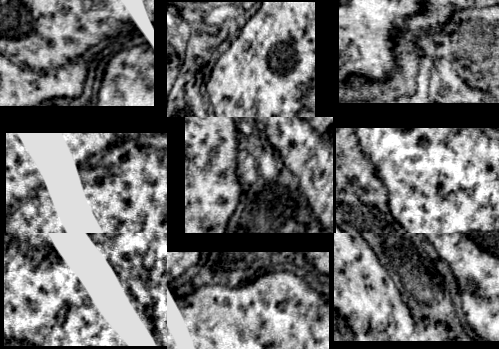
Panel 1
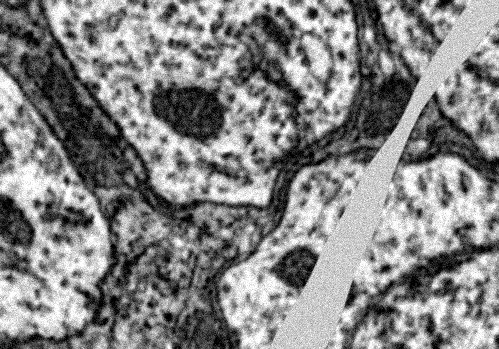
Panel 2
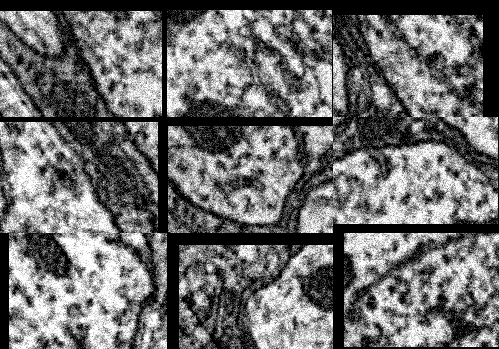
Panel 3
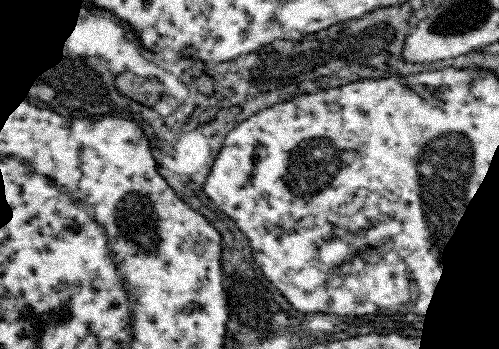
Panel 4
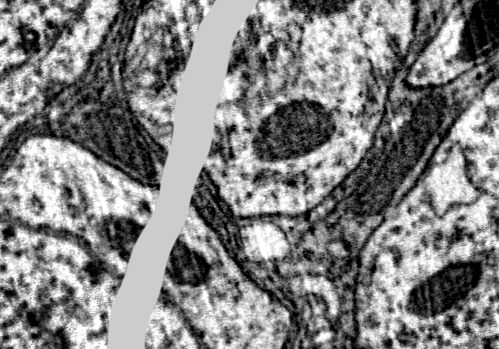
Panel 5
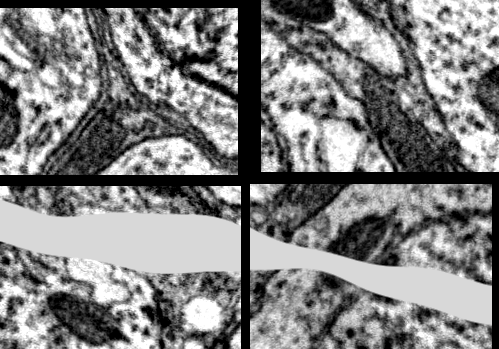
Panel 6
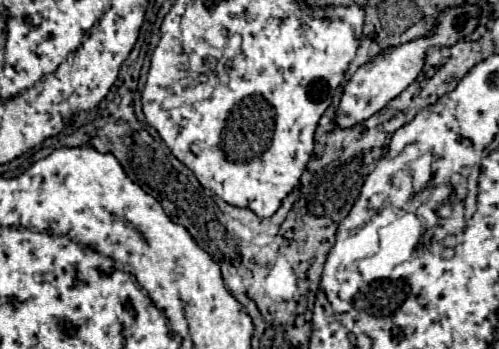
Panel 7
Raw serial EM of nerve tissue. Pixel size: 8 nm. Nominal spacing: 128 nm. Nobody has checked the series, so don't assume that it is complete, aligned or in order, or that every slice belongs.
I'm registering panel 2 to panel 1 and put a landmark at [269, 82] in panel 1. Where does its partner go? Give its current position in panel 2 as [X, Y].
[285, 291]

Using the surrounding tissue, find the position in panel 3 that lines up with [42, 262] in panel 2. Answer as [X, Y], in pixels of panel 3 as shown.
[61, 268]

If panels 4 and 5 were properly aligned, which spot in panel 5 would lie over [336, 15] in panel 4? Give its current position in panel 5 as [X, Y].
[454, 147]

